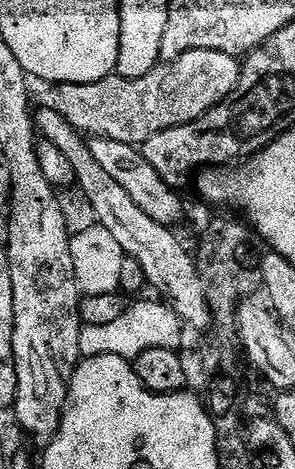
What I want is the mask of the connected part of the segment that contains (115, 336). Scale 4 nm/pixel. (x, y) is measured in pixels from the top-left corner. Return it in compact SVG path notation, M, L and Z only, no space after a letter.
M139 301L128 304L127 310L116 319L102 327L83 325L81 328L80 354L83 357L96 357L97 355L121 355L134 359L141 355L141 351L149 351L149 347L165 347L178 350L183 341L185 326L179 316L171 310L170 305L159 301Z

